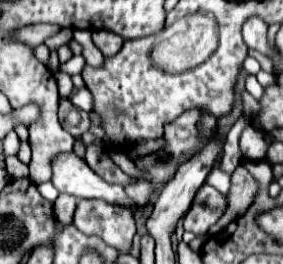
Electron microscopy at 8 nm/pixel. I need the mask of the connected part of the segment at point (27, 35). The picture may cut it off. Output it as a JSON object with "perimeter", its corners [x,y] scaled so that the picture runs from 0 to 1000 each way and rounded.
{"perimeter":[[[102,95],[102,102],[81,102],[60,117],[60,148],[110,178],[131,178],[159,148],[173,148],[180,133],[194,133],[208,117],[216,117],[208,95]]]}

